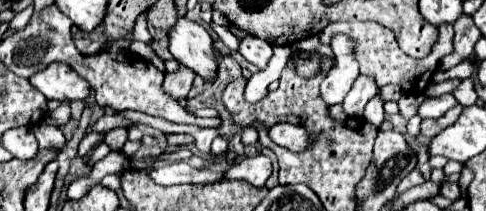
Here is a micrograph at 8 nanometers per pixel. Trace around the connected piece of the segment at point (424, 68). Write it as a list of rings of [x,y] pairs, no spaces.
[[[329,22],[317,36],[323,44],[329,46],[331,38],[335,34],[347,34],[355,42],[355,58],[359,58],[359,74],[375,78],[377,86],[385,84],[399,84],[405,92],[417,92],[423,90],[423,86],[429,84],[429,74],[433,74],[439,68],[439,62],[445,54],[453,52],[453,26],[439,26],[439,40],[433,46],[433,54],[429,58],[409,58],[399,46],[393,30],[387,30],[385,26],[379,26],[379,22]]]

